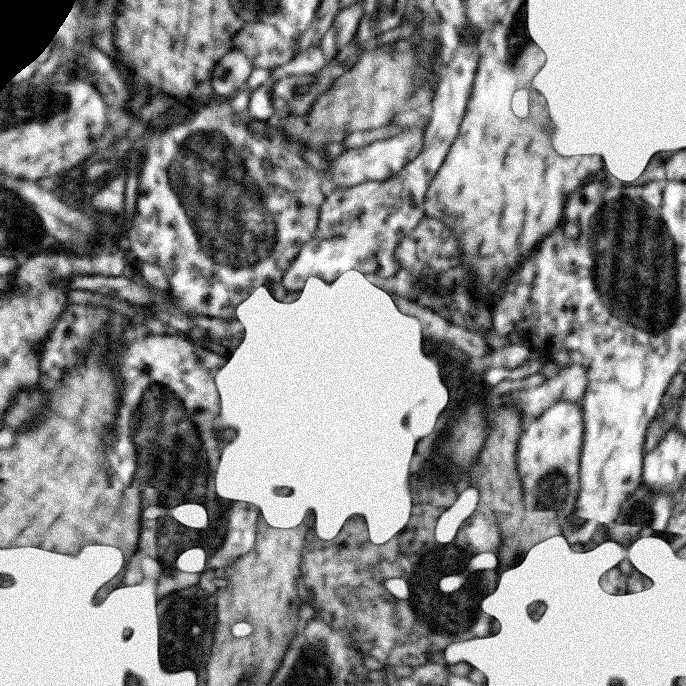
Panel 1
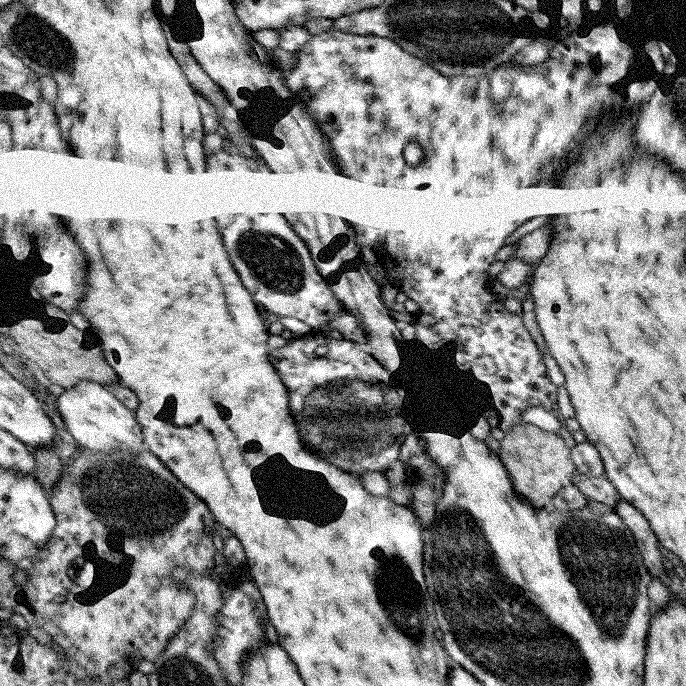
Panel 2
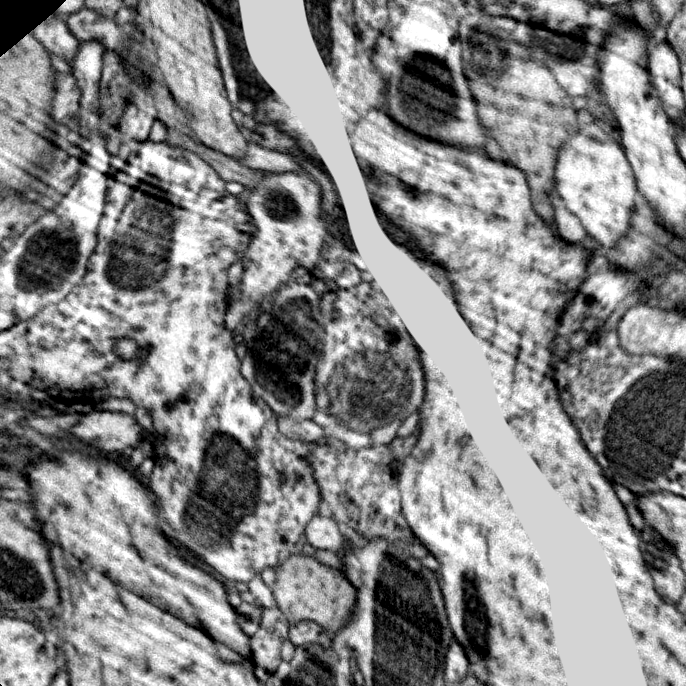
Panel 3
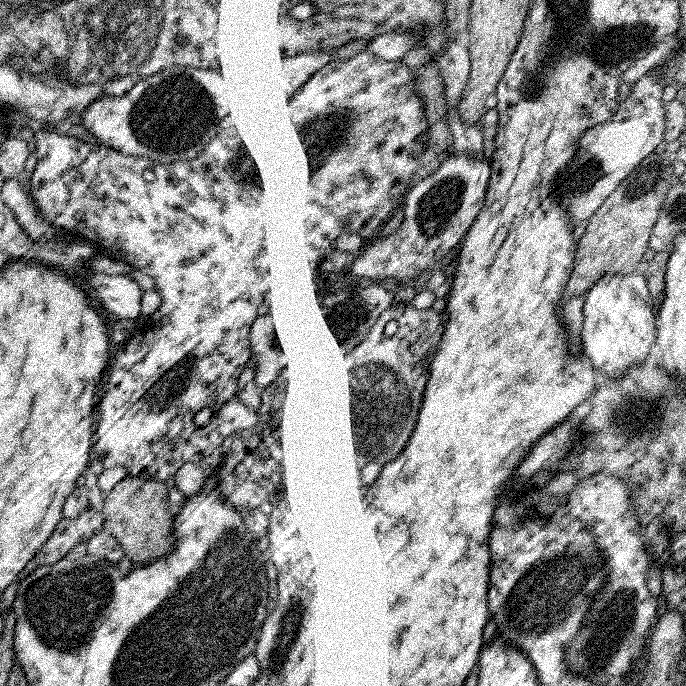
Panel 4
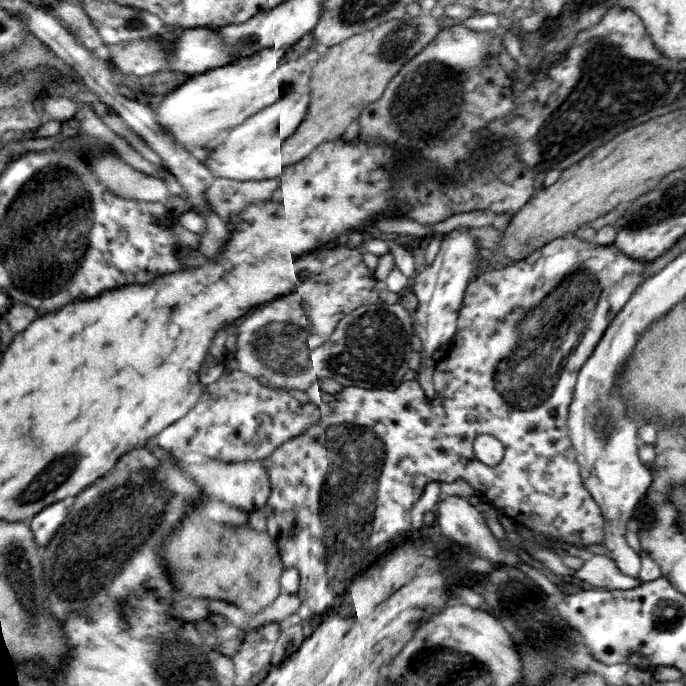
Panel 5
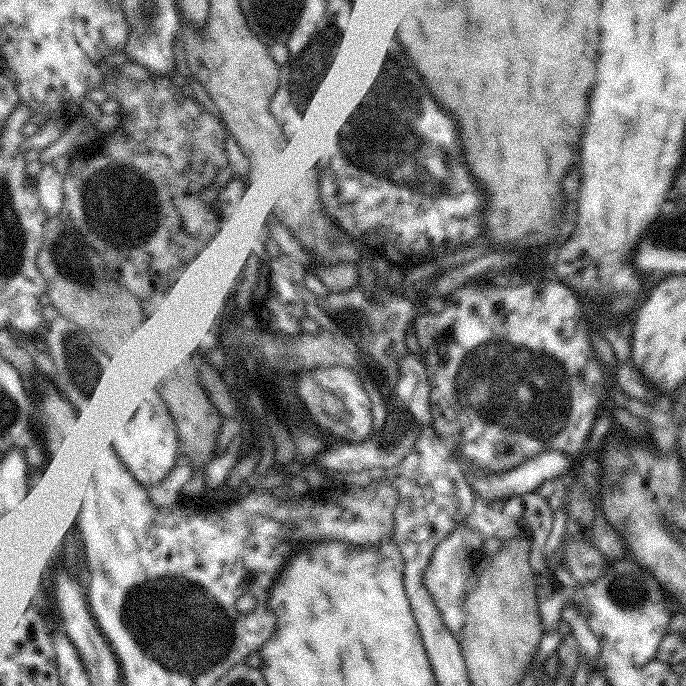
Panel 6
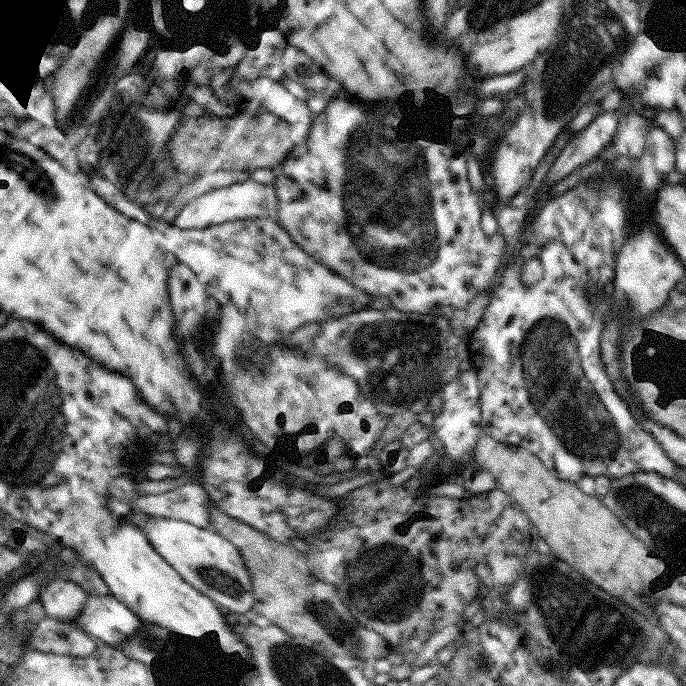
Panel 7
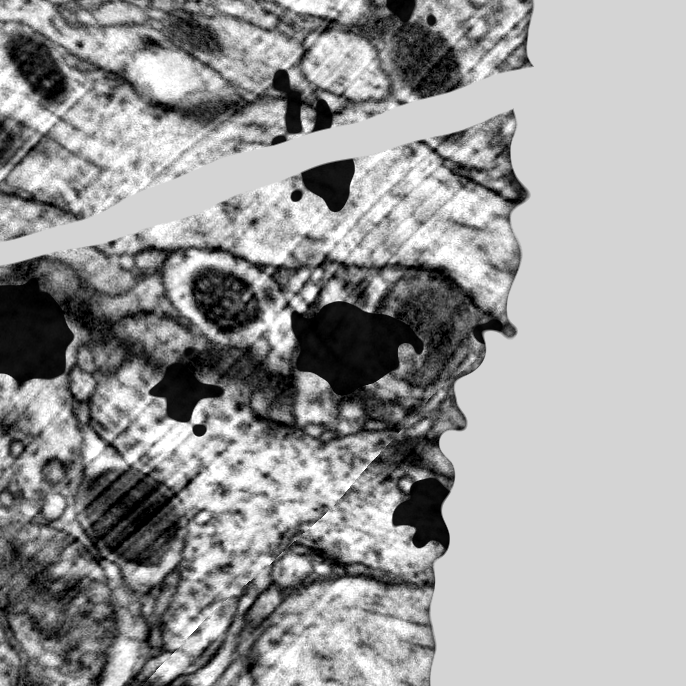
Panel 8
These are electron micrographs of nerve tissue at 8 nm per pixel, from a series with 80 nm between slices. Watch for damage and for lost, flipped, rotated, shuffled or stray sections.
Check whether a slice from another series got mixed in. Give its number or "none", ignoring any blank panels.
none

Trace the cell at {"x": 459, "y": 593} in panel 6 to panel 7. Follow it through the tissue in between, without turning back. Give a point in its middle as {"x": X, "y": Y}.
{"x": 247, "y": 197}

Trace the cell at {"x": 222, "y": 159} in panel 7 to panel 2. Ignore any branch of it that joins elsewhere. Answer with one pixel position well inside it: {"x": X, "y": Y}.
{"x": 537, "y": 461}

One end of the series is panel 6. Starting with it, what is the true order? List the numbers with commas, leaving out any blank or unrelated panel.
6, 1, 7, 5, 3, 4, 8, 2

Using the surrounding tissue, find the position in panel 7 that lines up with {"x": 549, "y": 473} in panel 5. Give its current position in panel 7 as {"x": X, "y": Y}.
{"x": 587, "y": 254}

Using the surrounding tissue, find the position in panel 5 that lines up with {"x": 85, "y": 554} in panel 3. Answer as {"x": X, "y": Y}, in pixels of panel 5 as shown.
{"x": 407, "y": 612}

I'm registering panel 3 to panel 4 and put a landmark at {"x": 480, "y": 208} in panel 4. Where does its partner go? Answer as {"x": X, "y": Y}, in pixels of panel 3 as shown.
{"x": 325, "y": 188}

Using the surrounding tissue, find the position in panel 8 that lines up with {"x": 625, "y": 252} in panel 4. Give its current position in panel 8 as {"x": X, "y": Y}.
{"x": 289, "y": 53}

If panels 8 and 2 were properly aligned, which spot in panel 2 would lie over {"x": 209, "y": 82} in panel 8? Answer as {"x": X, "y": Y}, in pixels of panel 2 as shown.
{"x": 72, "y": 306}

